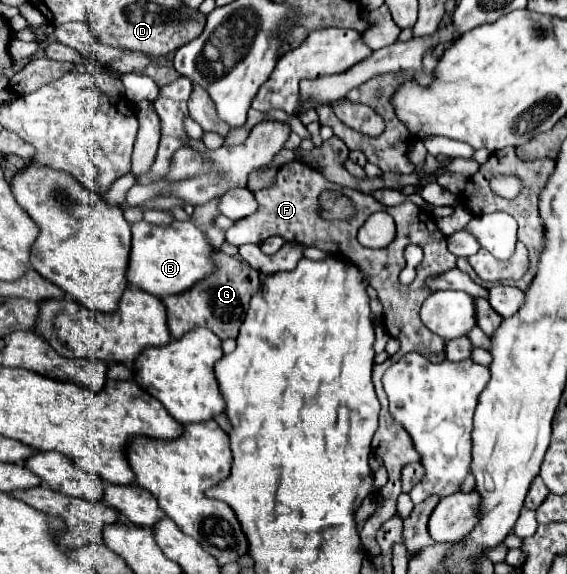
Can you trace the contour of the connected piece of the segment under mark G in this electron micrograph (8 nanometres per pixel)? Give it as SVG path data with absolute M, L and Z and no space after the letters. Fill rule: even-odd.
M223 252L215 254L215 262L217 270L209 278L205 278L205 282L197 282L191 290L183 294L161 298L167 306L167 324L173 338L181 338L193 328L209 328L221 340L237 338L239 326L249 308L249 298L253 296L253 292L259 290L259 272L251 268L245 260L237 260Z

